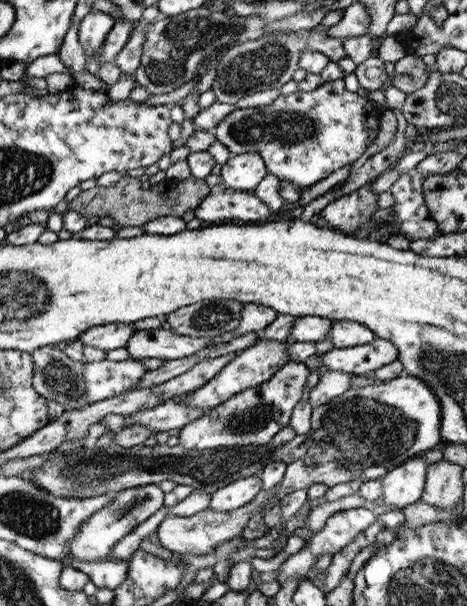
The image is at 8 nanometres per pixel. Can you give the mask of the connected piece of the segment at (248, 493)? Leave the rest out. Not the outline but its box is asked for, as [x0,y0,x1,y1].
[208,475,261,512]

